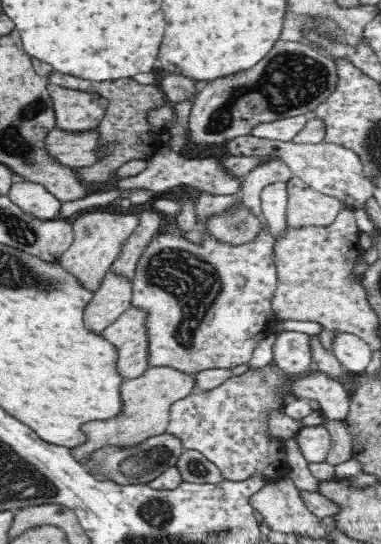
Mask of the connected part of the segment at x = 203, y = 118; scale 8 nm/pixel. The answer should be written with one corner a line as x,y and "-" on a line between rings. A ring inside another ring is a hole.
277,39
275,45
253,67
221,76
207,81
194,95
188,119
188,134
183,157
199,159
207,157
205,151
213,145
219,145
231,138
248,135
254,125
263,122
275,121
295,117
296,115
310,113
323,103
337,89
339,74
337,64
322,52
315,50
310,45
303,45
295,41
283,41

